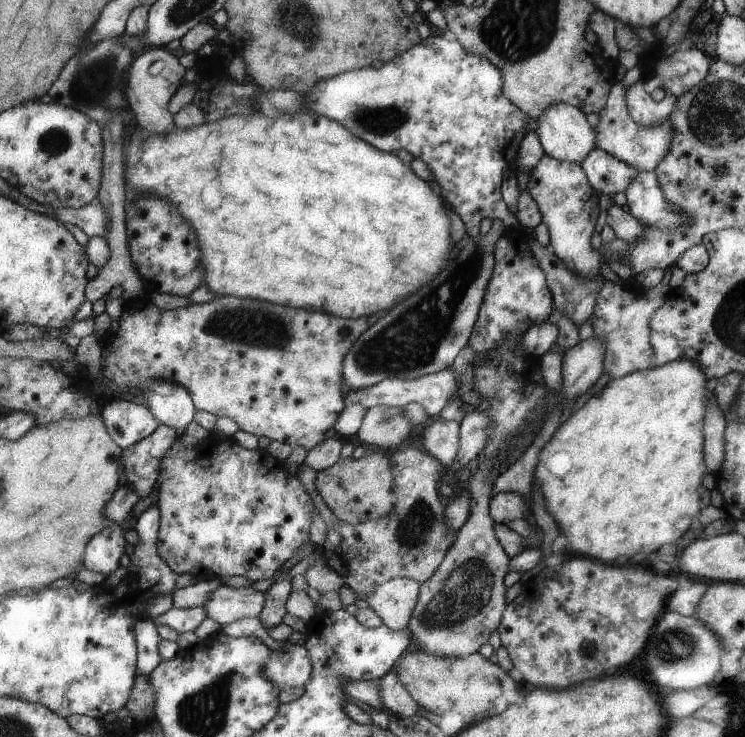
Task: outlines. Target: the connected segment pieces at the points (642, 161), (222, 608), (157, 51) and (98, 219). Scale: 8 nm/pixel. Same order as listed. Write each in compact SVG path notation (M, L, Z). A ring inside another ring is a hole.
M616 83L611 88L607 106L599 112L600 124L594 128L598 137L598 148L609 152L619 161L624 161L627 165L633 166L639 172L653 171L668 154L671 140L673 139L672 121L668 116L658 124L641 127L629 115L625 94L626 89L622 83Z
M220 585L203 604L208 617L226 627L244 617L258 617L265 603L265 594L250 586L234 588Z
M151 47L136 57L136 64L132 64L129 72L129 89L127 90L129 105L136 113L140 127L151 133L165 135L166 130L174 128L174 115L168 110L168 101L174 96L178 87L184 82L186 69L174 54L170 54L165 47ZM157 60L162 60L165 66L160 74L152 76L148 68Z
M97 202L96 204L87 204L84 207L80 207L79 209L68 207L54 210L55 214L53 216L54 218L58 218L60 222L64 224L74 224L78 226L78 228L80 228L84 234L87 234L90 237L104 237L108 239L105 234L107 231L109 218L103 204Z

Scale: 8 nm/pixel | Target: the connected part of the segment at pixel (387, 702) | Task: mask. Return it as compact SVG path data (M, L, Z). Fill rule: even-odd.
M394 667L382 677L382 686L380 686L380 698L384 706L390 712L402 713L404 715L420 715L421 706L411 698L411 694L400 682Z

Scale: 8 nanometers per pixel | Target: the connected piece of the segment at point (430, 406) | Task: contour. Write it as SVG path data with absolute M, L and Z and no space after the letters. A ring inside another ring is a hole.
M452 368L444 369L442 372L432 373L420 377L419 379L402 380L398 377L390 377L382 379L372 387L361 388L358 390L350 389L348 394L344 397L347 406L351 404L362 405L366 410L373 406L393 406L405 407L406 404L411 402L420 403L426 410L431 418L438 416L438 413L444 406L449 404L457 395L456 392L459 387L456 385L457 372Z

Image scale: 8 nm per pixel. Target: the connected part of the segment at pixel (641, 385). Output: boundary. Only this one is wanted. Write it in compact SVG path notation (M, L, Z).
M674 359L660 367L650 366L648 369L631 372L620 378L610 379L601 392L592 396L575 414L572 414L556 430L551 439L545 444L538 456L538 465L532 482L537 484L546 494L546 508L554 516L554 520L564 526L566 536L570 540L568 550L580 556L590 556L594 560L602 560L603 563L616 563L618 558L626 556L632 558L638 552L656 552L660 546L674 542L680 538L692 524L692 518L700 514L700 494L698 488L702 484L702 478L706 474L704 466L704 412L708 408L708 402L714 397L713 390L706 388L706 373L695 361L690 359Z

